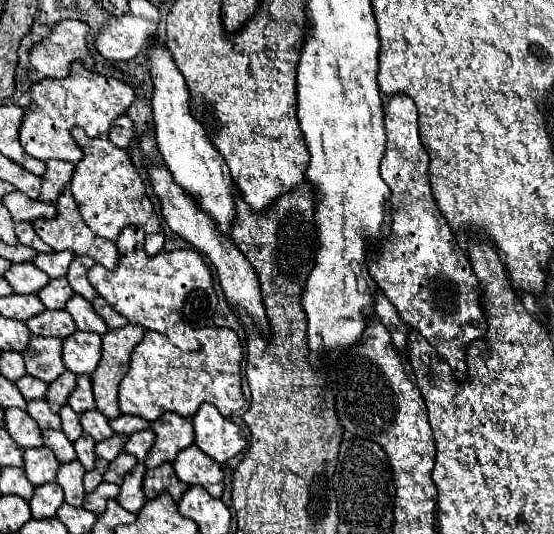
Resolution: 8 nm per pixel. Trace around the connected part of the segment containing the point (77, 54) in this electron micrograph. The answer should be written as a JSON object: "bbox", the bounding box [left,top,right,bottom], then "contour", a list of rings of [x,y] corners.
{"bbox":[29,20,93,78],"contour":[[[61,20],[53,26],[53,30],[49,32],[49,36],[45,36],[45,40],[41,40],[39,44],[35,44],[31,50],[29,50],[29,60],[31,60],[31,66],[41,74],[41,76],[49,76],[49,78],[63,78],[69,74],[69,68],[75,60],[81,60],[89,70],[93,68],[93,60],[89,56],[89,50],[87,50],[87,42],[85,42],[85,36],[87,36],[87,30],[89,26],[81,20]]]}

